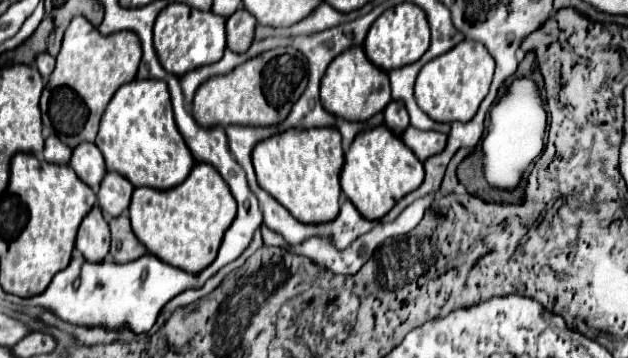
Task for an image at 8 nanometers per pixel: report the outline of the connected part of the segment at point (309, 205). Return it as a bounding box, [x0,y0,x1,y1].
[253,127,343,223]

